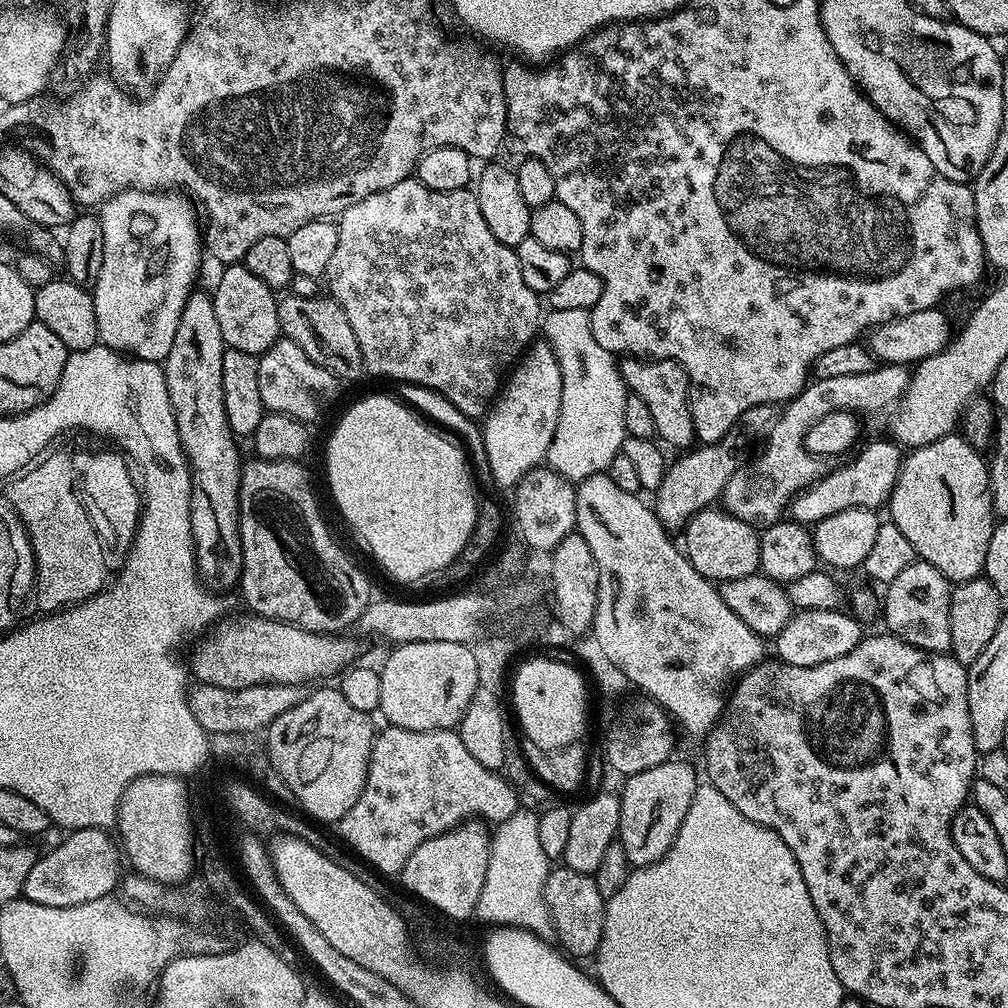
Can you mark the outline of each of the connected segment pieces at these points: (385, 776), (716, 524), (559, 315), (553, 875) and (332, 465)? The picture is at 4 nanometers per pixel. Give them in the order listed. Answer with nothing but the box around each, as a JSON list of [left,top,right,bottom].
[[338,726,518,874],[682,506,760,582],[542,310,630,482],[544,866,606,957],[328,395,478,584]]

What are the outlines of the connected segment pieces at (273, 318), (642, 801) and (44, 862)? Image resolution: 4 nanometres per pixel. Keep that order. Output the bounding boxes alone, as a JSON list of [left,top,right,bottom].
[[210,263,282,358],[618,758,698,869],[23,828,124,907]]

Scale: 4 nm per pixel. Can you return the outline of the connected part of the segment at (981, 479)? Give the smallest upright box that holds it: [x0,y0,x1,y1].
[886,434,994,585]

